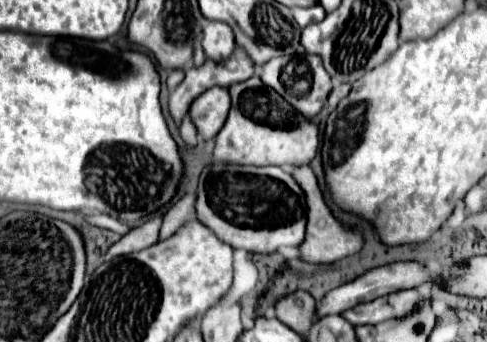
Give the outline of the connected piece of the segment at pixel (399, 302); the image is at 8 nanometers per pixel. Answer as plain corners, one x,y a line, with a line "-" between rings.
405,289
397,293
389,293
369,303
361,303
353,309
347,309
343,317
353,325
377,325
387,319
397,319
409,315
417,301
423,299
417,289

